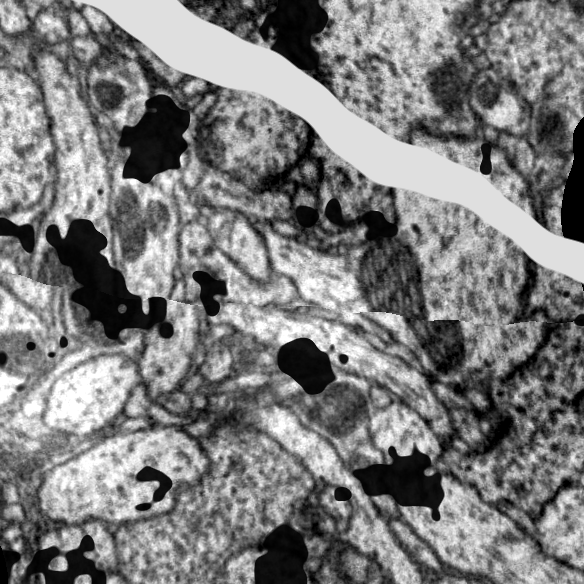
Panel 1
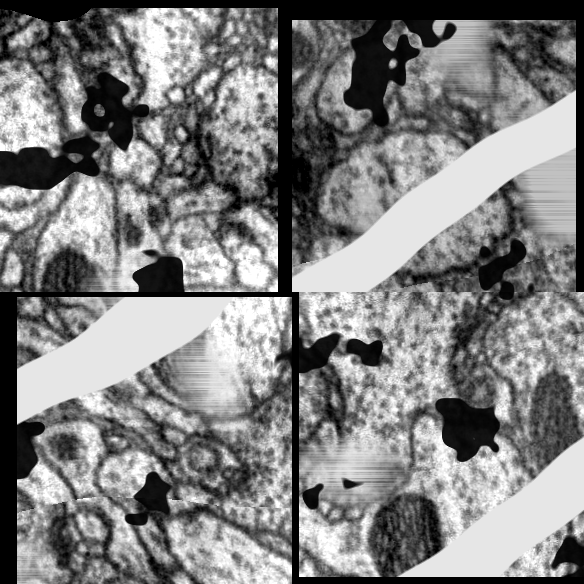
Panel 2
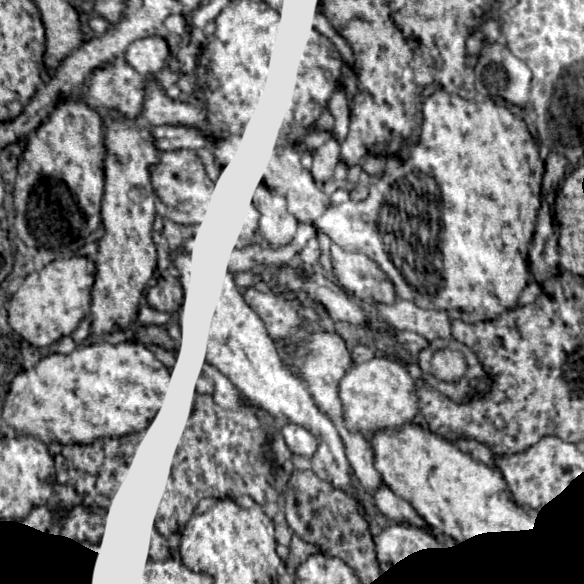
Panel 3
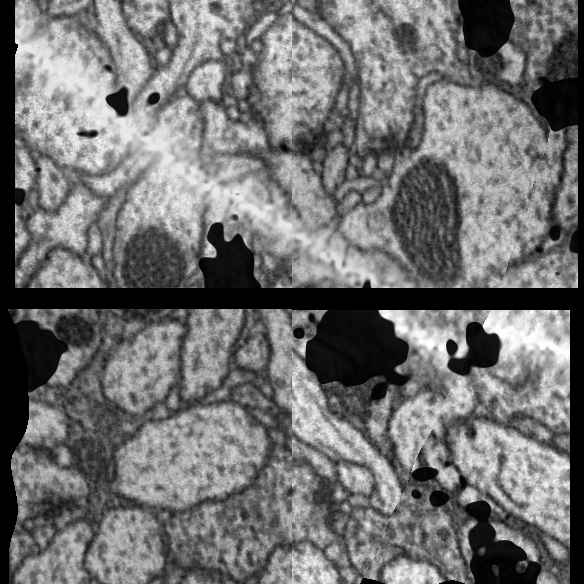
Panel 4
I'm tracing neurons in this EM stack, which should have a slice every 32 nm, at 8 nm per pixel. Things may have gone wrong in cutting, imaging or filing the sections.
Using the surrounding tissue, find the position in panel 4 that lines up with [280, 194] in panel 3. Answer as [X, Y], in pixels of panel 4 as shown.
[293, 203]

